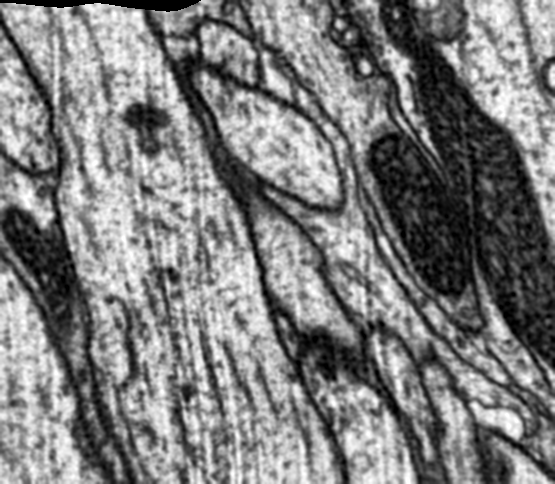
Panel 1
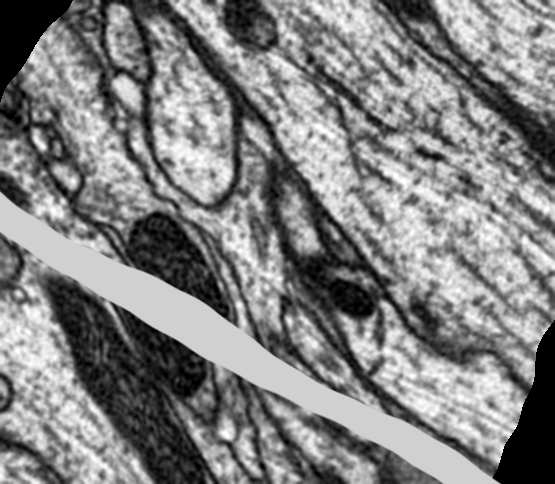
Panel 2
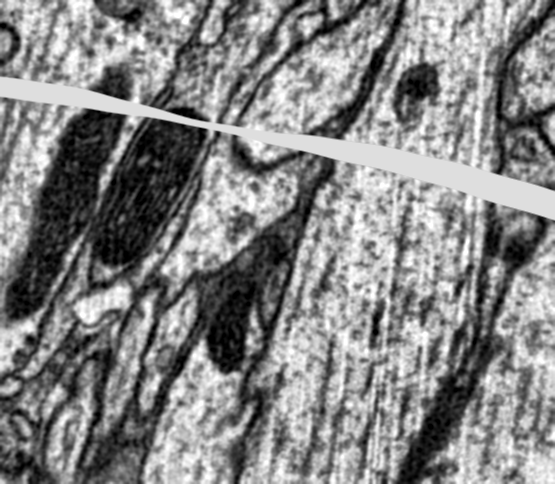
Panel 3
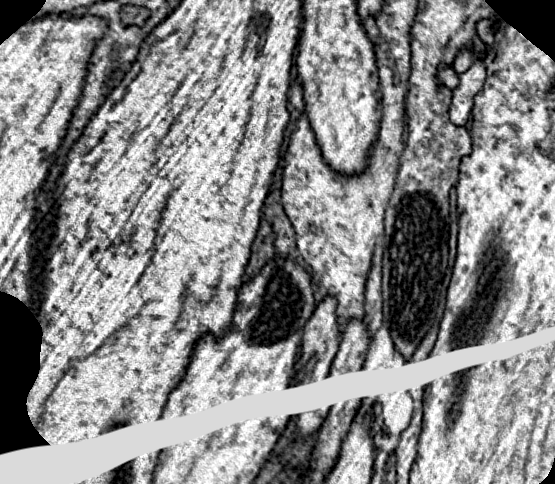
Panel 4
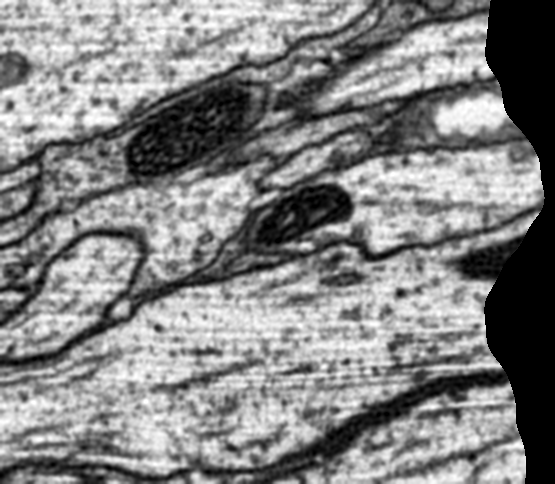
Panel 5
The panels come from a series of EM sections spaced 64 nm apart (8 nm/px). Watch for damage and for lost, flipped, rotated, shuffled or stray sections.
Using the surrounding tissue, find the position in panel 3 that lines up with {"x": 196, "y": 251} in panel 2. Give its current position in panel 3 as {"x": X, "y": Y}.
{"x": 179, "y": 182}

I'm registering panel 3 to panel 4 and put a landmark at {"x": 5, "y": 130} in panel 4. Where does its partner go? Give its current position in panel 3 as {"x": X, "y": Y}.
{"x": 539, "y": 345}

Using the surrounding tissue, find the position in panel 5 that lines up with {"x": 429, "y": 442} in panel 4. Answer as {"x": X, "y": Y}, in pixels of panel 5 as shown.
{"x": 315, "y": 26}

